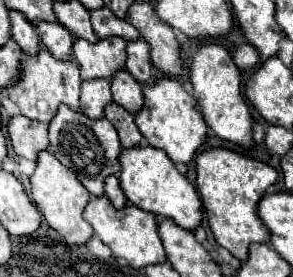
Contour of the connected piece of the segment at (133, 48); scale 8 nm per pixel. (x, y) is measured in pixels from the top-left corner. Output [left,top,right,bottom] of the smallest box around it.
[126,39,152,83]

